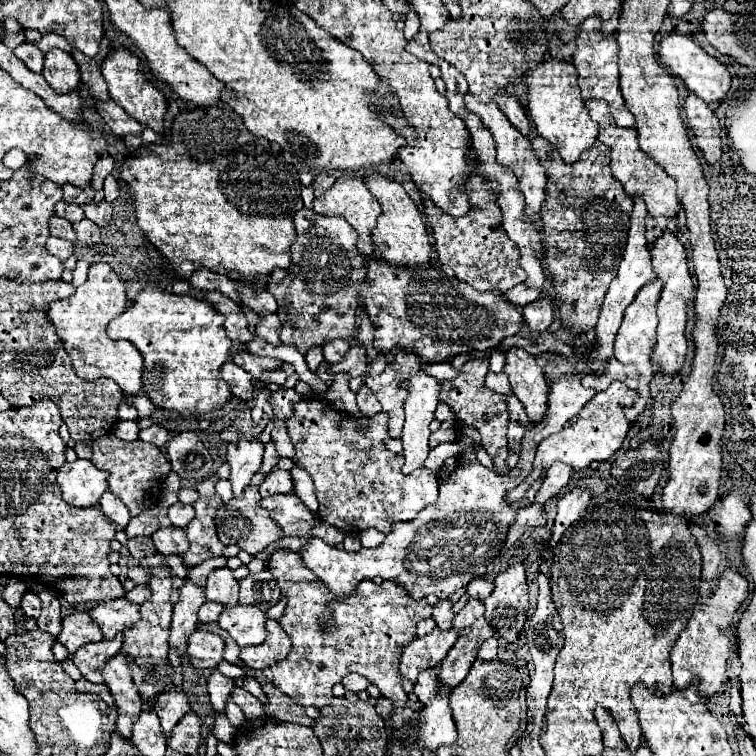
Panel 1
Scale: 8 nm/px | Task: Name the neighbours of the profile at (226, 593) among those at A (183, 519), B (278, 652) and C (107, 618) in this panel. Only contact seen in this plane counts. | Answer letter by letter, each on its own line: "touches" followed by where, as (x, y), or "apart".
A: apart
B: apart
C: apart

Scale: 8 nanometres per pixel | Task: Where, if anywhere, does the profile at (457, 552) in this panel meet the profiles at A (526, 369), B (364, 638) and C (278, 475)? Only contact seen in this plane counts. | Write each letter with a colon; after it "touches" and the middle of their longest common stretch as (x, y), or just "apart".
A: touches (547, 405)
B: touches (325, 583)
C: apart

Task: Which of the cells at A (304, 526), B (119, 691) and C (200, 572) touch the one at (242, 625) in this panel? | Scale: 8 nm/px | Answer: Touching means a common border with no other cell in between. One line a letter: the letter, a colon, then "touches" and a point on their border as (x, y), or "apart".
A: apart
B: apart
C: apart

